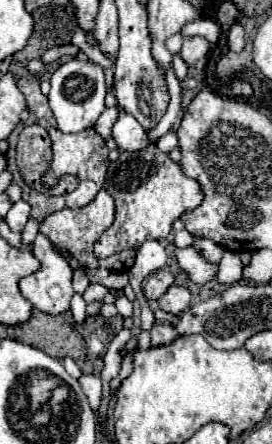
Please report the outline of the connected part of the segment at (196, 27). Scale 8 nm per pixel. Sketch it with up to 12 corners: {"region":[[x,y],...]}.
{"region":[[197,18],[181,28],[181,36],[203,36],[215,44],[219,26],[209,18]]}

